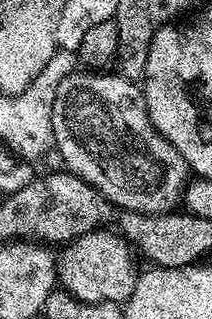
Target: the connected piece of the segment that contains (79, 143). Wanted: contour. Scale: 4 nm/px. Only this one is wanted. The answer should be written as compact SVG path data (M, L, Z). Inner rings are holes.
M76 72L67 76L69 82L63 80L65 86L59 86L51 110L52 145L61 153L64 169L94 186L114 207L122 206L122 211L135 214L170 213L182 201L183 191L191 178L190 168L180 152L151 124L142 87L124 76L116 78L105 73L109 72ZM163 194L169 194L169 198L157 202Z

